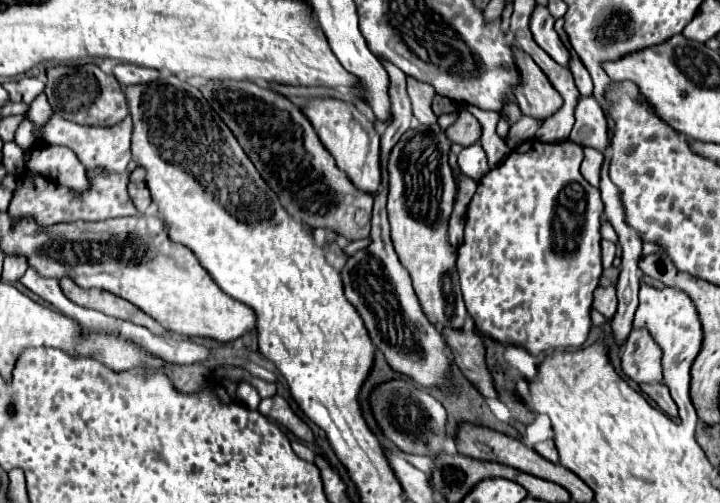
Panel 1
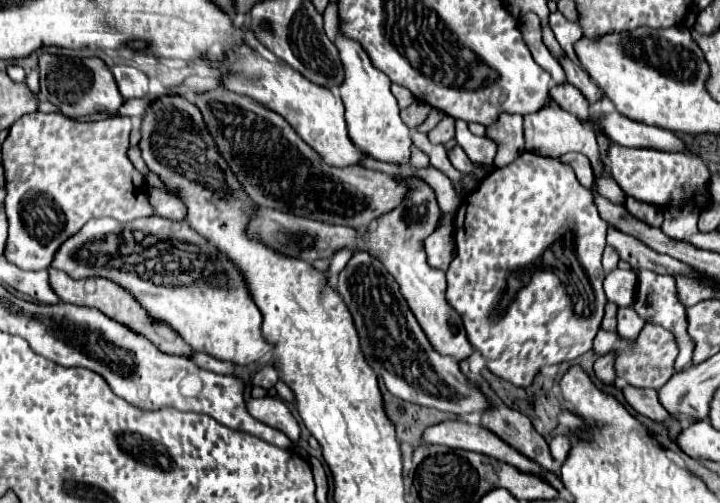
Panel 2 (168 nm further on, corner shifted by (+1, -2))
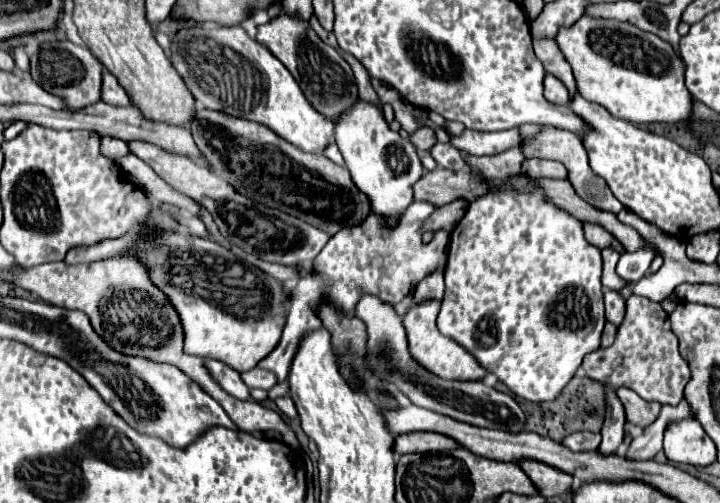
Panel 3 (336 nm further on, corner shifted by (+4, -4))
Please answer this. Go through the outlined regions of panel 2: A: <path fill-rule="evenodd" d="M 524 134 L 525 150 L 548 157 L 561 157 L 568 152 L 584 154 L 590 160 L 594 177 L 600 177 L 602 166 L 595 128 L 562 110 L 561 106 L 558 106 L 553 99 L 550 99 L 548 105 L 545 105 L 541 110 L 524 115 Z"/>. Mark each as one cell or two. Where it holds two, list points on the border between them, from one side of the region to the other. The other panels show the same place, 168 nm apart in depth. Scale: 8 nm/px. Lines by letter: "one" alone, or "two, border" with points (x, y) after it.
A: one

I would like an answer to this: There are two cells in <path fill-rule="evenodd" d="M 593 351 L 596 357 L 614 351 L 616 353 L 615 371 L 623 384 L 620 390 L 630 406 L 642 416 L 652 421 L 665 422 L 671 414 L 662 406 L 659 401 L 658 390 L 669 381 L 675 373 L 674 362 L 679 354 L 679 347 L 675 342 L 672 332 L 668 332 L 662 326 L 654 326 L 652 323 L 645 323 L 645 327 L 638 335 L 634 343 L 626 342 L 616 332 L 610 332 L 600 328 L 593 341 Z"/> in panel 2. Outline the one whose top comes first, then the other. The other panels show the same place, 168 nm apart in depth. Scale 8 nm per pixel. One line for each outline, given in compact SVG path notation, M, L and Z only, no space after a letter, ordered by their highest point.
M645 323L645 327L634 343L626 342L616 332L600 328L594 338L592 349L596 353L596 357L612 351L616 353L615 371L623 384L656 391L674 376L674 362L679 354L679 347L672 332L668 332L662 326L654 326L652 323Z
M621 384L620 390L627 403L642 416L661 423L672 418L659 401L658 391L650 388L636 388L630 384Z

